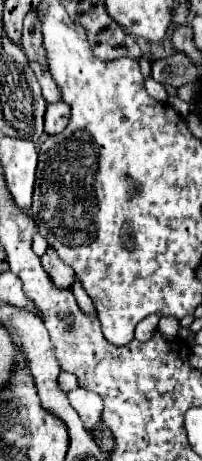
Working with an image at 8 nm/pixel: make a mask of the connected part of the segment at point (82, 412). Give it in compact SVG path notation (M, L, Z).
M76 388L76 390L68 392L68 400L70 400L72 408L78 412L78 416L84 422L84 428L88 432L102 420L104 402L102 402L102 398L98 394L88 392L84 388Z

